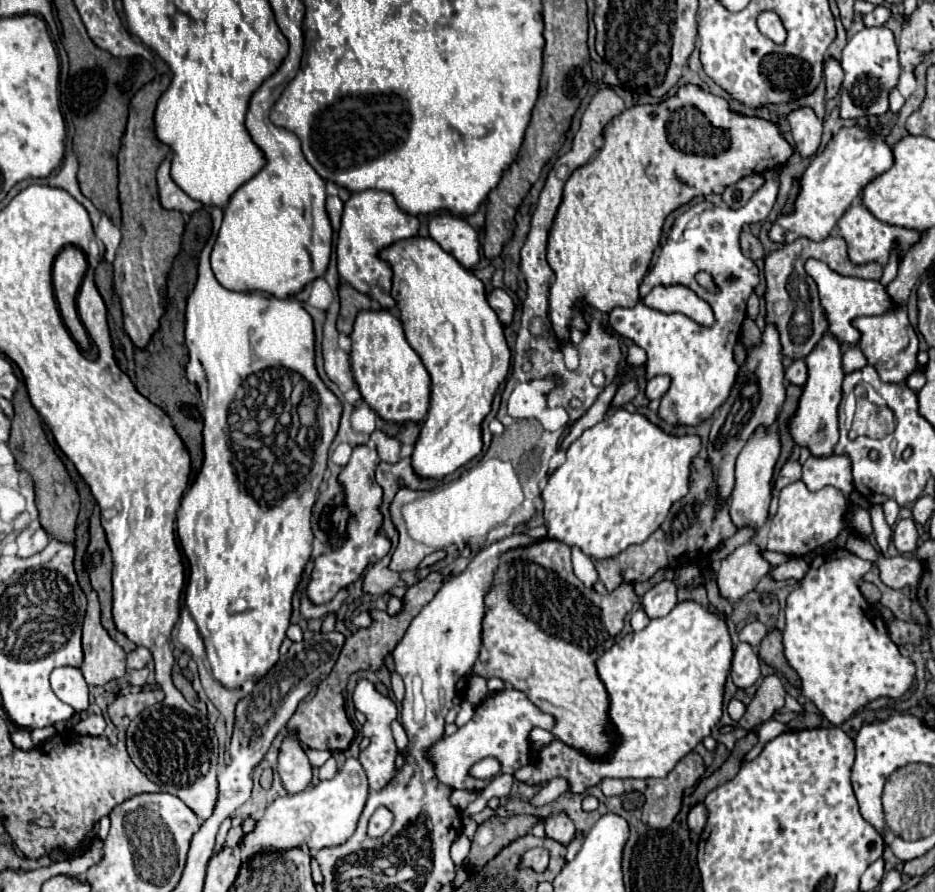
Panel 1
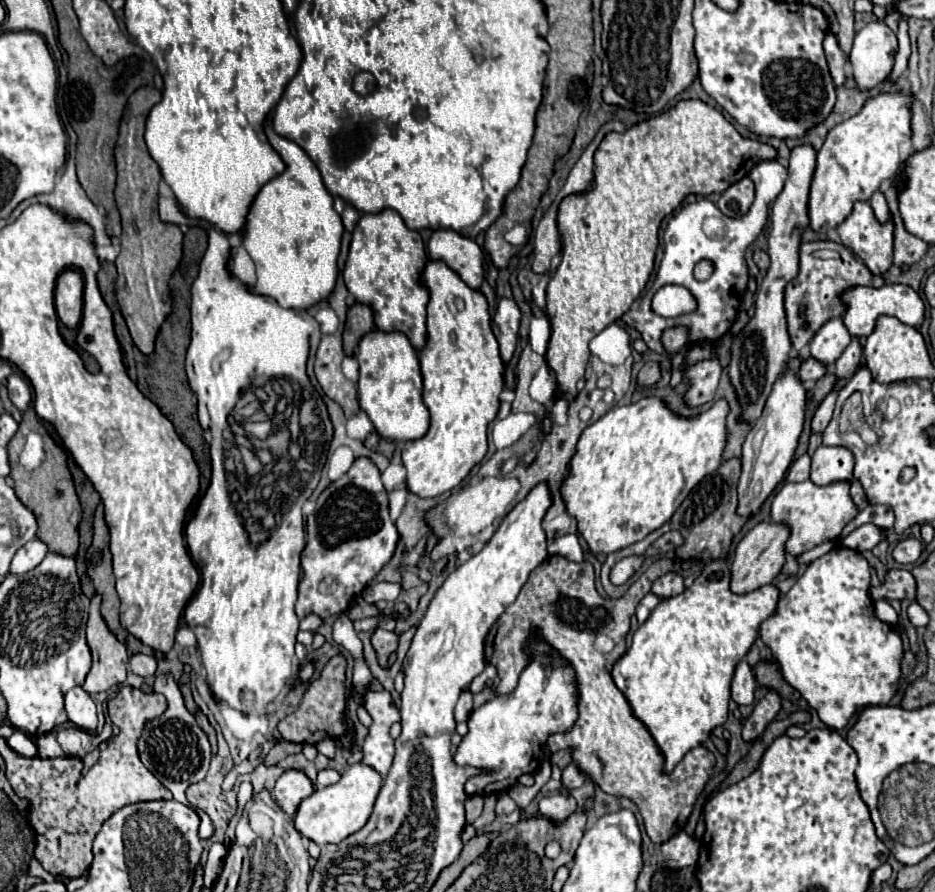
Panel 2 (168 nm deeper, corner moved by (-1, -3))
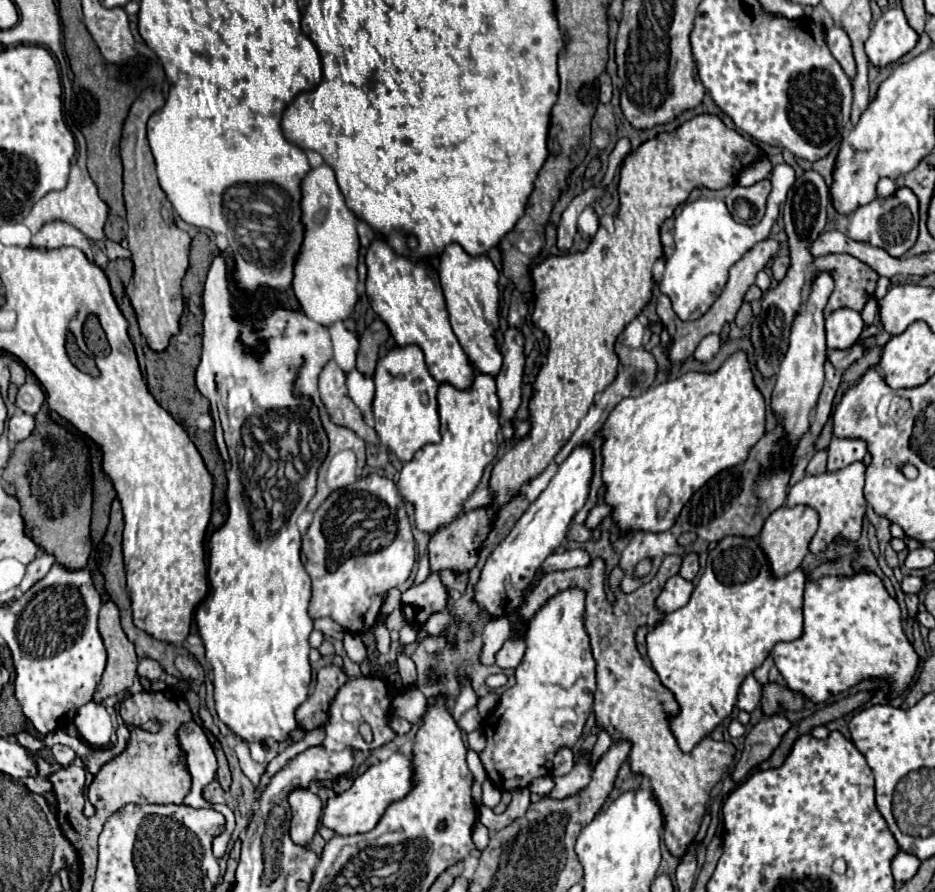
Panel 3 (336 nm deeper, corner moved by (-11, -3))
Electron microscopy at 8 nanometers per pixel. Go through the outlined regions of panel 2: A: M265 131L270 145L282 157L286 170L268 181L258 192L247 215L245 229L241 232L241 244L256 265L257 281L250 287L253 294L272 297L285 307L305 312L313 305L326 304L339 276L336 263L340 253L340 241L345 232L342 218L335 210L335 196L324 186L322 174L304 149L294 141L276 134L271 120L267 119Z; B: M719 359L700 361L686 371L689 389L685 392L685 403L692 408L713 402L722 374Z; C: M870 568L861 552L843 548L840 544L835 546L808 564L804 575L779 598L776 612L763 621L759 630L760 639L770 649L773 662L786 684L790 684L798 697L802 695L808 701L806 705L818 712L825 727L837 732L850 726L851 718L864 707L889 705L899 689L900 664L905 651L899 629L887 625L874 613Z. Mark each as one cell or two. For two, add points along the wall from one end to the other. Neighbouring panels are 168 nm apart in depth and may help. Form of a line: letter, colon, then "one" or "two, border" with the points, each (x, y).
A: one
B: one
C: one

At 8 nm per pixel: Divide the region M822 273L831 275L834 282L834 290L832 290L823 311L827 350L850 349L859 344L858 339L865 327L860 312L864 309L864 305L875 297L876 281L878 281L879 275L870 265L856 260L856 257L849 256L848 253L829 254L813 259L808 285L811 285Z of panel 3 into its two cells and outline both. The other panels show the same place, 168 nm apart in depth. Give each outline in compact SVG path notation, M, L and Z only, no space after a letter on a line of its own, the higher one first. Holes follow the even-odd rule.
M848 253L829 254L813 259L808 285L811 285L811 283L822 273L831 275L834 282L834 290L832 290L832 294L830 294L823 311L824 316L842 308L854 309L854 311L861 312L862 309L864 309L864 305L875 297L876 281L878 281L879 278L878 273L875 269L872 269L870 265L865 264L863 261L856 260L856 257L849 256Z
M842 308L825 316L827 350L844 350L859 344L865 325L859 311Z

